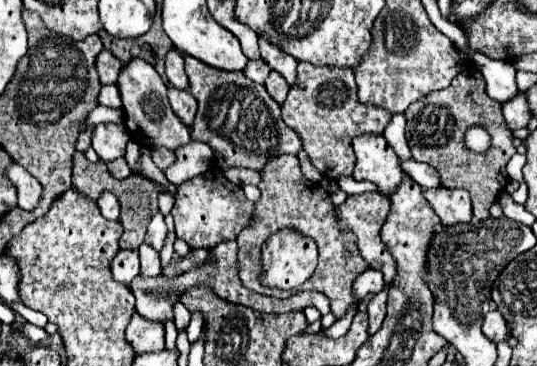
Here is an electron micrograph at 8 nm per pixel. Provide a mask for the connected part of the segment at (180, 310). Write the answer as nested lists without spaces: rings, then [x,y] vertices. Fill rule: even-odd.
[[[177,302],[175,304],[175,328],[177,328],[177,332],[185,330],[189,326],[189,320],[191,320],[189,310],[181,302]]]

